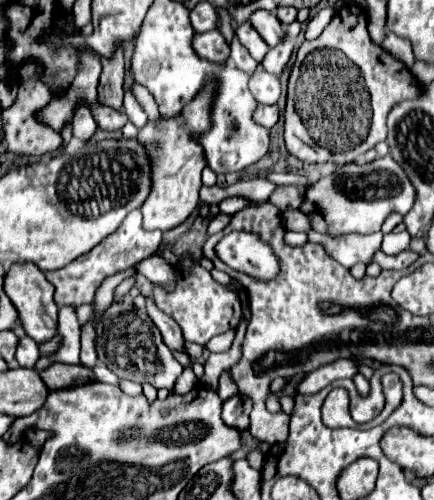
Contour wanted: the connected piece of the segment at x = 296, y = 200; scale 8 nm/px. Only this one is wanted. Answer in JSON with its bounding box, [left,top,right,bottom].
[270,186,304,210]

